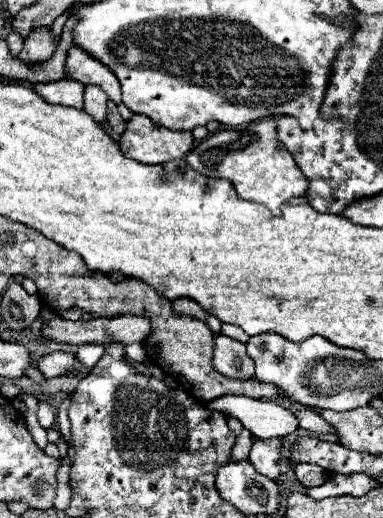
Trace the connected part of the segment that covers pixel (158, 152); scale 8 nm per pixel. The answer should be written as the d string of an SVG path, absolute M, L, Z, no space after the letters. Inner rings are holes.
M133 115L119 139L121 151L139 163L183 159L193 147L191 131L173 131L155 125L145 115Z

